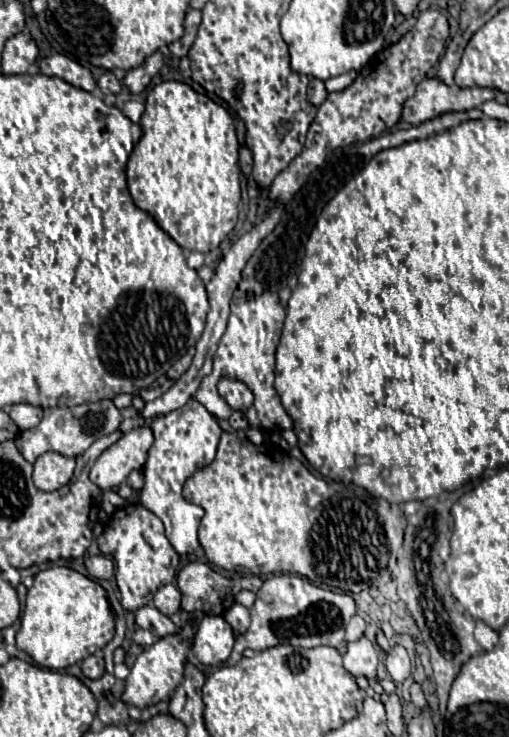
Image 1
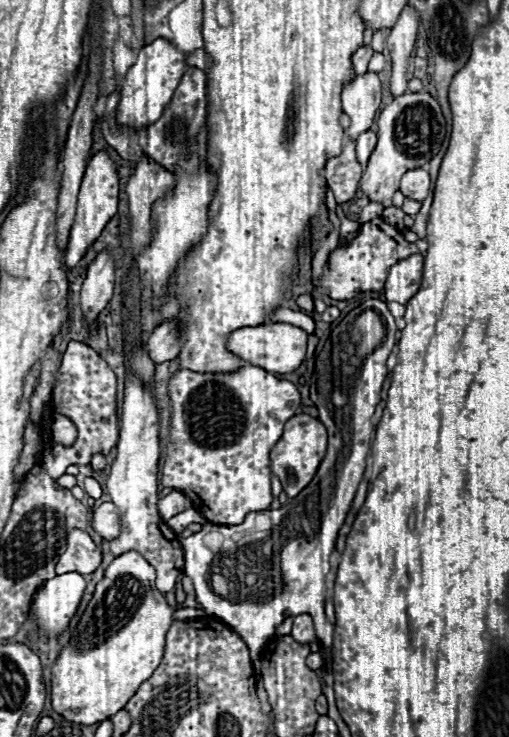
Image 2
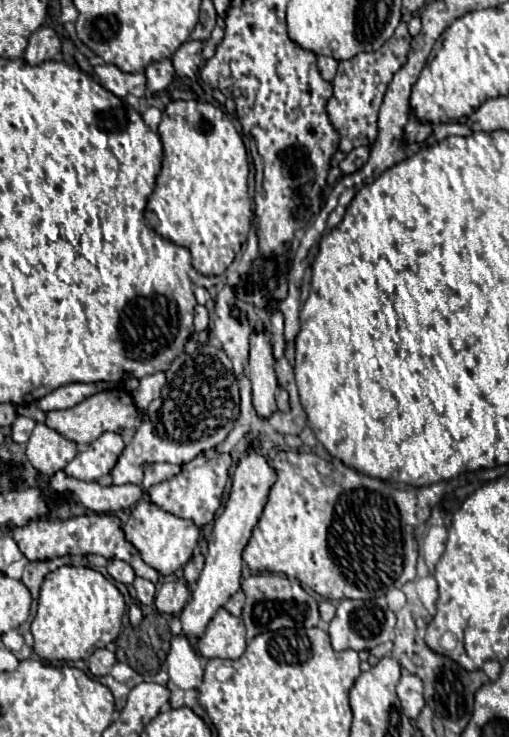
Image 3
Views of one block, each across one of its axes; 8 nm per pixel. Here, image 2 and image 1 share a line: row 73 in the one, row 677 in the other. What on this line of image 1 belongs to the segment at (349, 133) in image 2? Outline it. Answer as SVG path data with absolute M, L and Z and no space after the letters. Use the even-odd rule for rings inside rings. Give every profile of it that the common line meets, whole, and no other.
M362 636L356 642L348 642L346 644L346 652L342 654L344 658L344 668L358 676L366 676L366 678L376 678L376 666L378 666L378 652L374 648L374 644Z

